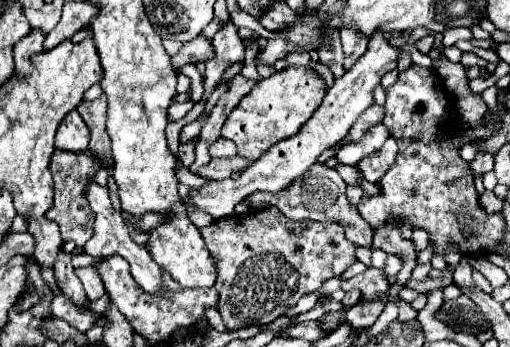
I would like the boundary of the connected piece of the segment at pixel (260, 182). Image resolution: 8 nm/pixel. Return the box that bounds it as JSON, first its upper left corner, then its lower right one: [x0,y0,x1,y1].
[191,32,401,220]

